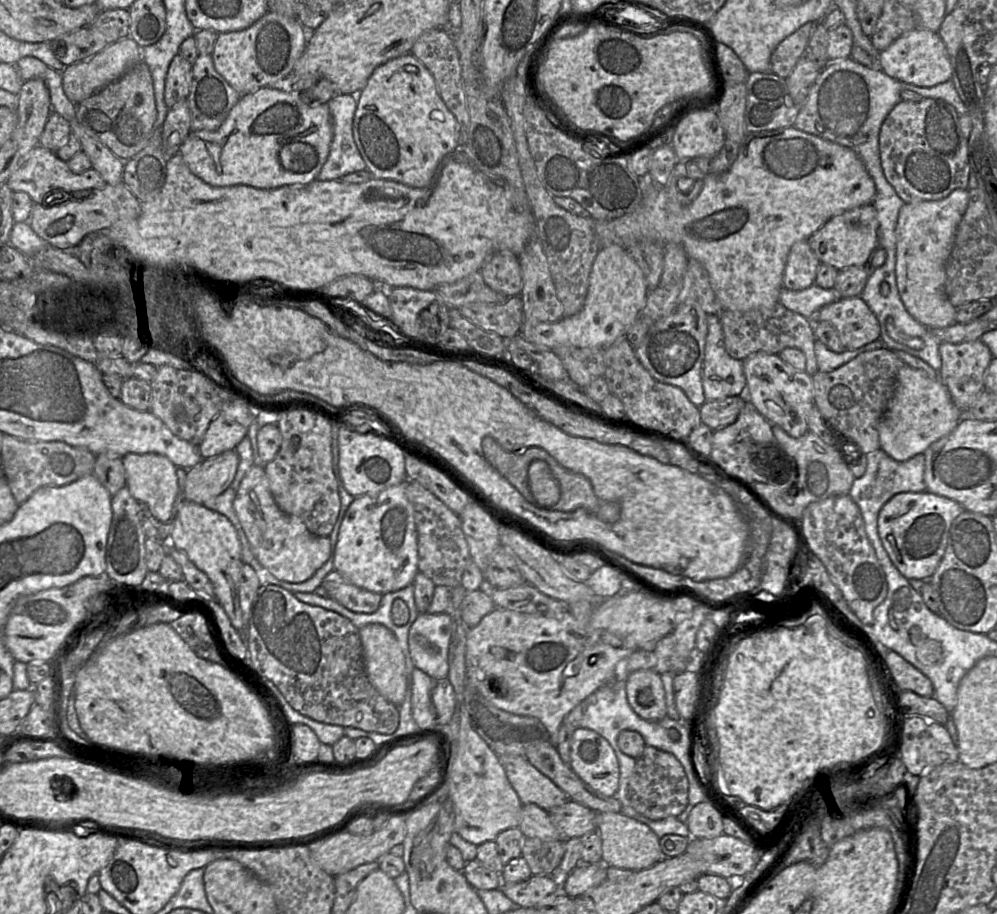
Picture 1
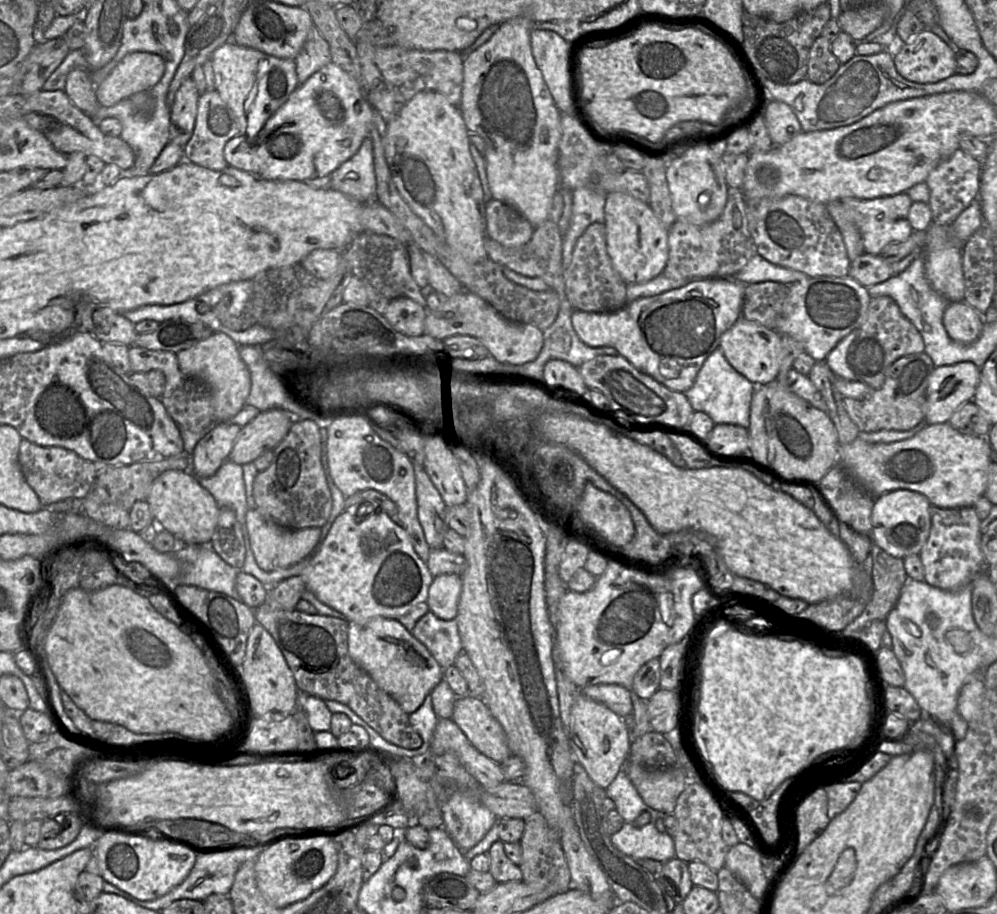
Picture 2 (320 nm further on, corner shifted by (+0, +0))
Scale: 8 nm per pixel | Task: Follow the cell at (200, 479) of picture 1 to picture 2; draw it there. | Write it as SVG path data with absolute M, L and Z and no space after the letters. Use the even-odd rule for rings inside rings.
M283 409L260 412L241 428L228 460L243 466L254 462L265 451L274 450L285 438L294 420L292 414Z

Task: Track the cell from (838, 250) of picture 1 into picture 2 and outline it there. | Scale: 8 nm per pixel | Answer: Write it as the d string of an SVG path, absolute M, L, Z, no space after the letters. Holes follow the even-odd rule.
M906 192L871 200L844 198L841 201L862 215L860 234L864 254L880 255L887 246L906 240L914 231L908 220L909 210L913 202Z

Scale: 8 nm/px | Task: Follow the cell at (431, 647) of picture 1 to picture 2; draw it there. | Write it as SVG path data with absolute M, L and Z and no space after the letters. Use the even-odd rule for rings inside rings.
M429 611L417 621L411 634L427 648L444 670L454 665L458 655L463 652L458 625L455 619L444 621Z

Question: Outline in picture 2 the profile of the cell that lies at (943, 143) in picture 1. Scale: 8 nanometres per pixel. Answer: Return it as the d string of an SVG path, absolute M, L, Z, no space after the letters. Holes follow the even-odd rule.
M959 148L930 172L925 184L930 192L928 205L932 211L933 223L951 226L961 212L978 200L981 170L981 162Z

